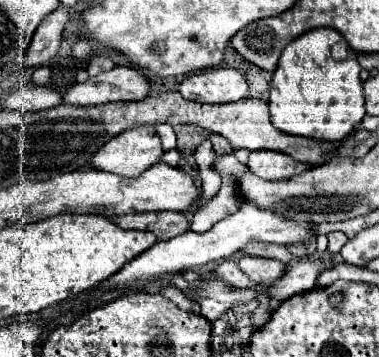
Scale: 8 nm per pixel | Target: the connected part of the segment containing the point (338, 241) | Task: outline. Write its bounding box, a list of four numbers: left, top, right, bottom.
[328,231,348,257]

